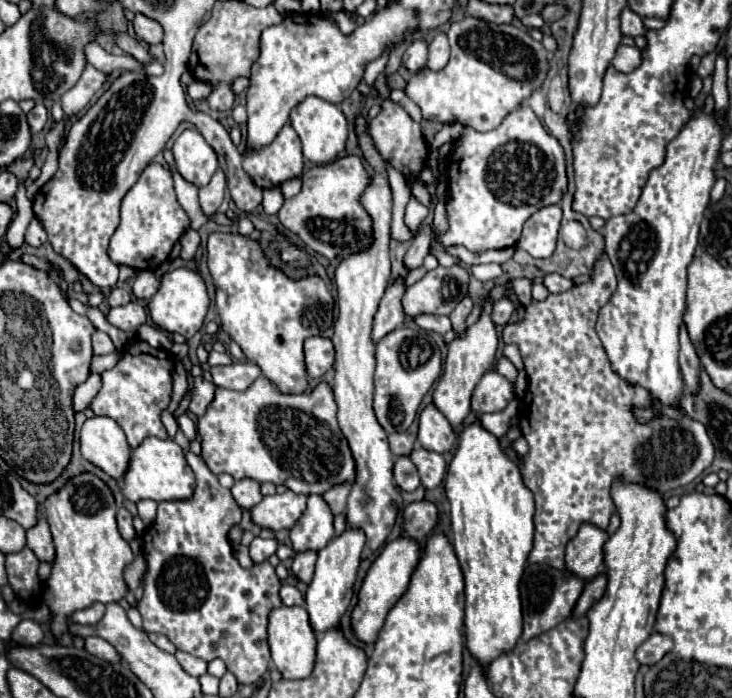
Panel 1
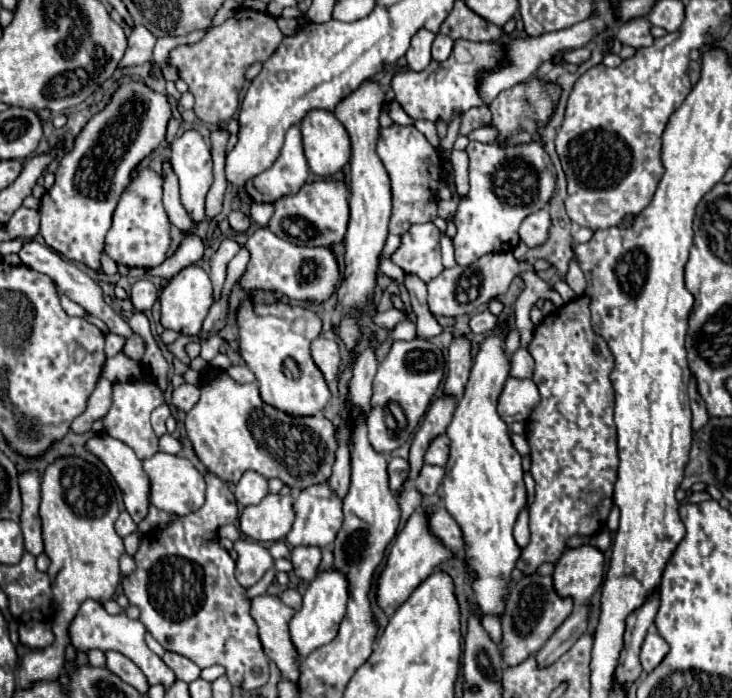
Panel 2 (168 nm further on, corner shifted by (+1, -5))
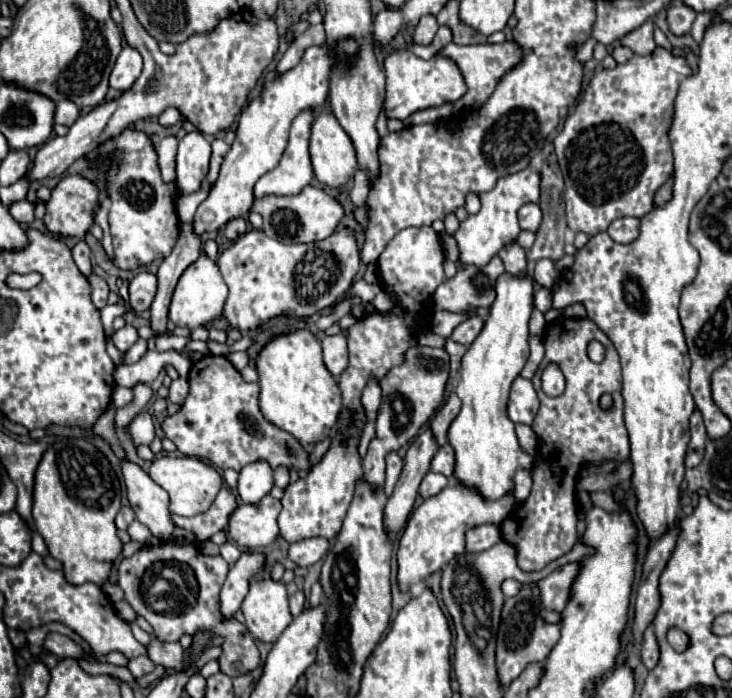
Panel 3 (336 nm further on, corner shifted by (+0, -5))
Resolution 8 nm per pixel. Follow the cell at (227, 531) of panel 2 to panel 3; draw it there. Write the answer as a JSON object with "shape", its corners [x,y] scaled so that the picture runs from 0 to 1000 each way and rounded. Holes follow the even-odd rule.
{"shape":[[[305,698],[296,709],[296,715],[291,718],[291,723],[280,732],[280,735],[272,735],[272,738],[264,738],[264,741],[245,741],[245,738],[236,738],[236,749],[239,755],[247,755],[253,761],[261,761],[266,764],[266,769],[272,775],[283,775],[288,772],[296,761],[305,761],[310,755],[310,744],[313,744],[313,735],[321,729],[321,709]]]}

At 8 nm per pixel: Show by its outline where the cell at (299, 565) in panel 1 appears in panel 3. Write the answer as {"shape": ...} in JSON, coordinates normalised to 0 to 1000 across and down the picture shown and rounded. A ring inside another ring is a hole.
{"shape":[[[414,772],[411,778],[400,778],[395,784],[395,798],[408,812],[425,812],[447,792],[447,787],[447,772]]]}

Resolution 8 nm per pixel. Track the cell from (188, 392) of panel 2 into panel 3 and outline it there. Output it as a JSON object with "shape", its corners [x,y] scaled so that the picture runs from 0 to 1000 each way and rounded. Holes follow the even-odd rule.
{"shape":[[[245,540],[242,546],[234,549],[234,554],[231,554],[231,572],[234,572],[236,577],[245,577],[245,580],[247,580],[255,566],[258,566],[258,549],[255,549],[255,543]]]}

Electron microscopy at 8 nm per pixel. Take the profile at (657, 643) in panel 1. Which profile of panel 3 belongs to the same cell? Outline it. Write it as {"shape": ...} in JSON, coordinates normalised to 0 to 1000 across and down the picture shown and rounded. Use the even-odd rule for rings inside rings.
{"shape":[[[887,895],[881,901],[881,910],[878,910],[878,924],[876,924],[876,947],[884,958],[892,958],[900,947],[900,924],[898,924],[898,915],[895,915],[895,907],[892,907],[892,898]]]}

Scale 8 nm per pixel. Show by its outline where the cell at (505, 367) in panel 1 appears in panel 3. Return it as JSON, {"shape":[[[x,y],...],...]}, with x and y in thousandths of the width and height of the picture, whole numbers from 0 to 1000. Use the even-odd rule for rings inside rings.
{"shape":[[[728,443],[728,448],[725,448],[725,457],[723,457],[723,477],[725,480],[739,480],[742,477],[742,471],[745,471],[745,457],[742,457],[742,448],[739,446],[734,446],[734,443]]]}

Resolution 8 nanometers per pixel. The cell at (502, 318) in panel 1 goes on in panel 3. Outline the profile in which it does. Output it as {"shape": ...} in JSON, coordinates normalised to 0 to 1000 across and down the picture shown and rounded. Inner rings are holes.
{"shape":[[[654,451],[641,454],[641,457],[635,457],[630,466],[622,468],[616,486],[624,489],[624,491],[633,491],[633,494],[643,494],[646,486],[657,477],[657,468],[660,468],[660,466],[663,466],[663,460],[660,460]]]}

